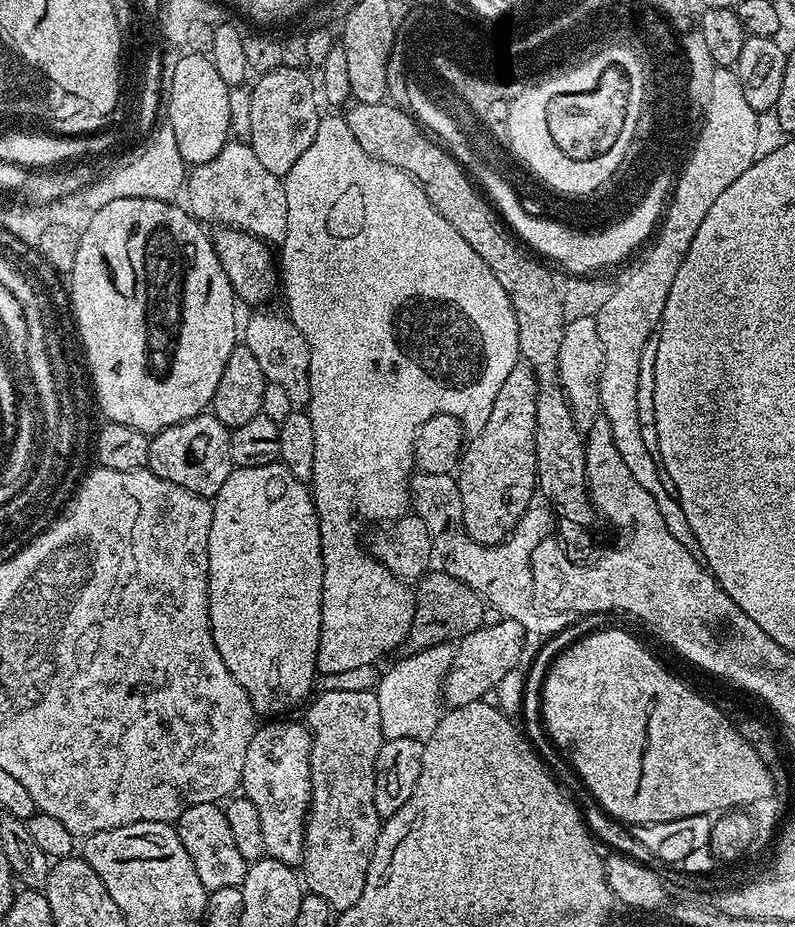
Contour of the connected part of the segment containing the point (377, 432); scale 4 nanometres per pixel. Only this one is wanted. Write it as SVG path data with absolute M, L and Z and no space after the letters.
M325 115L321 119L318 126L318 134L314 134L314 142L310 146L310 150L305 150L302 158L298 158L298 162L294 162L294 166L290 166L288 175L283 177L283 181L284 189L286 190L286 238L278 248L278 276L282 281L282 296L284 292L284 300L288 303L286 315L292 321L292 325L300 331L302 338L306 338L308 349L310 350L310 399L306 405L308 417L314 426L314 470L312 471L310 481L310 491L320 492L320 506L316 509L316 513L320 516L322 562L324 563L324 573L322 574L322 630L320 631L316 671L320 676L329 676L330 674L342 674L342 670L355 670L358 666L376 664L381 659L380 648L388 648L388 644L395 644L397 648L400 648L396 640L388 640L388 612L360 612L360 572L352 572L352 528L348 528L348 524L332 524L332 484L341 478L342 475L350 474L354 479L348 484L344 484L344 492L348 492L348 496L352 496L352 492L356 492L356 496L360 496L360 500L364 500L364 504L368 504L368 508L376 508L376 512L384 512L384 508L380 508L380 500L388 500L388 492L384 492L384 488L388 488L388 484L393 484L398 479L396 456L411 457L412 440L416 436L416 427L418 425L429 420L431 416L437 416L438 414L450 414L457 418L464 418L467 412L486 414L490 410L490 406L494 406L494 398L498 394L498 389L502 387L506 374L510 374L510 370L514 370L514 366L520 360L518 322L514 322L514 306L510 306L510 298L506 294L506 290L502 290L502 282L498 282L498 278L494 278L490 266L486 266L486 262L482 262L482 258L478 258L478 254L472 249L470 242L466 242L466 238L462 238L462 234L458 234L458 230L454 230L452 223L446 218L442 218L442 214L438 214L436 207L428 201L424 191L420 189L419 184L411 176L408 176L400 168L395 168L386 162L378 162L374 158L370 158L370 154L366 154L366 150L362 150L362 146L358 146L354 134L350 134L350 126L343 115Z

